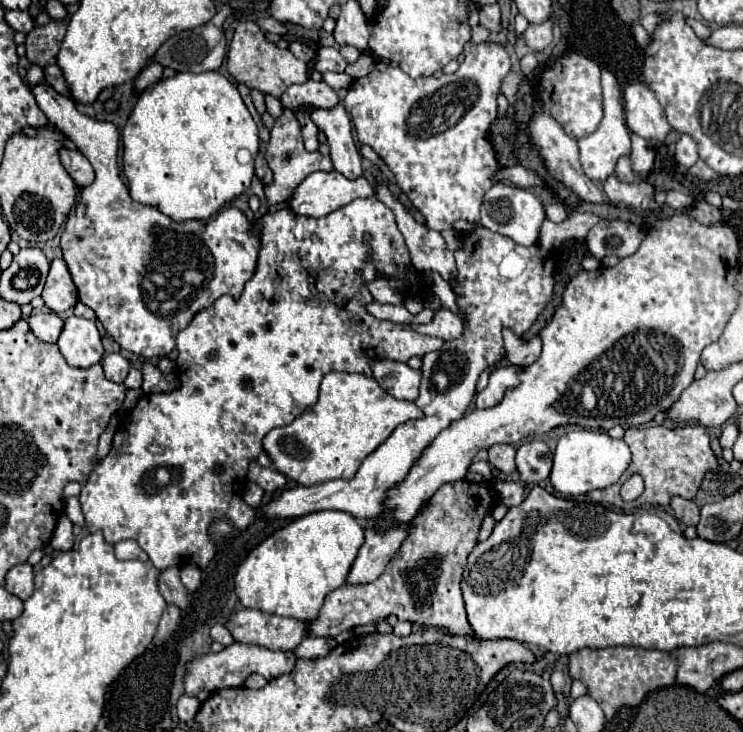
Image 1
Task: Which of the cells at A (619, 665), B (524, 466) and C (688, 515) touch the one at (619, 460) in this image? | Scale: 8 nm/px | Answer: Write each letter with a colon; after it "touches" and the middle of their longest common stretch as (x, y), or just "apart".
A: apart
B: touches (552, 463)
C: apart

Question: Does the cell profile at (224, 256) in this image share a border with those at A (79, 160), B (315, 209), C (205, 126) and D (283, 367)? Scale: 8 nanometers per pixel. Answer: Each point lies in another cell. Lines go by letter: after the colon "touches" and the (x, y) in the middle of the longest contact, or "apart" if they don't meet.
A: touches (91, 166)
B: apart
C: touches (167, 214)
D: touches (227, 294)

